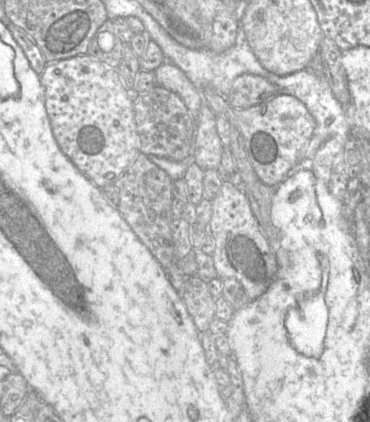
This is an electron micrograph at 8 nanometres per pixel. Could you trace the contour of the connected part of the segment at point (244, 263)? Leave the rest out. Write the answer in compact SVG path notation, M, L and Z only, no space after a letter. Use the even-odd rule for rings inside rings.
M223 183L219 193L212 199L212 217L208 227L215 239L215 251L211 256L217 277L239 281L251 302L260 298L274 282L279 266L241 187Z

